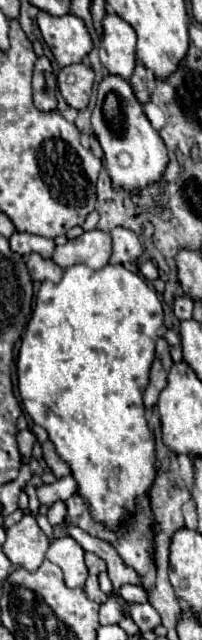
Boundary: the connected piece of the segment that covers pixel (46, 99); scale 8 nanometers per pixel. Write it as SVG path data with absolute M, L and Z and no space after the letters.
M46 56L36 60L32 90L34 90L34 106L40 112L54 112L56 110L56 96L54 96L56 76L52 74L52 66Z

